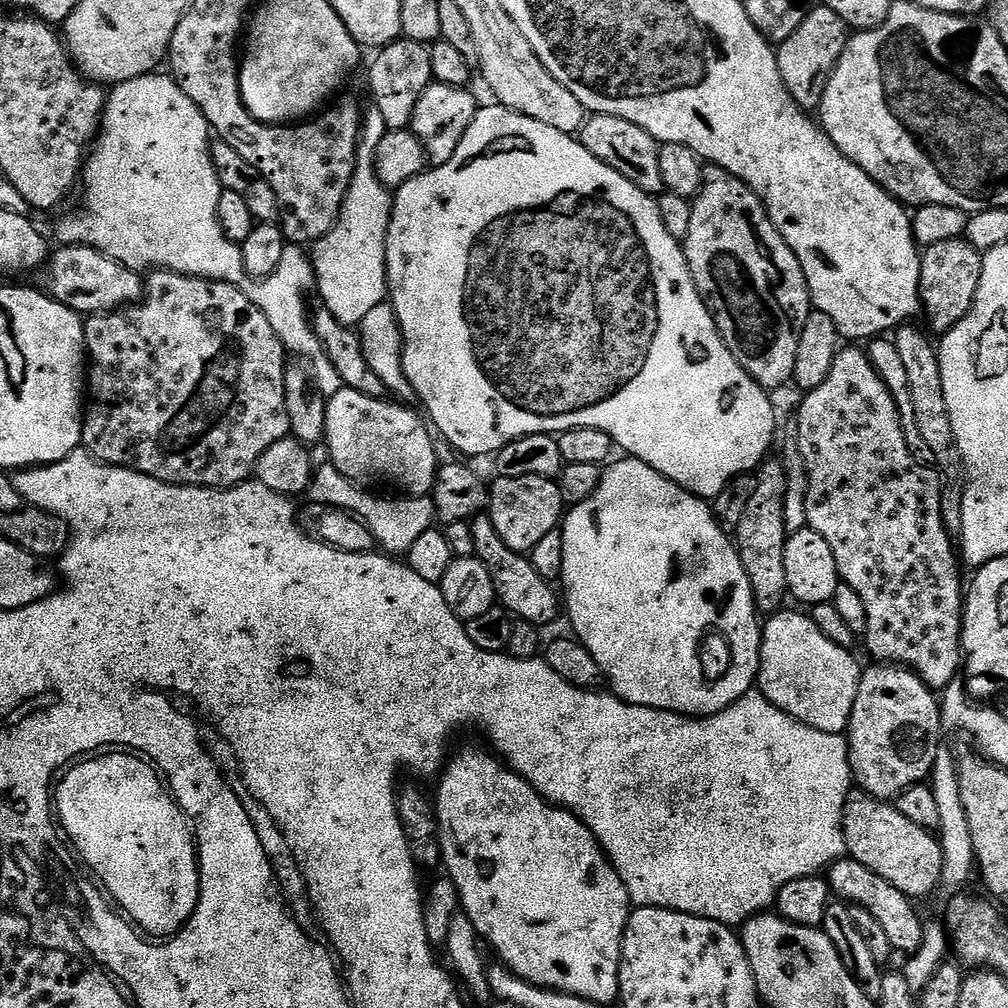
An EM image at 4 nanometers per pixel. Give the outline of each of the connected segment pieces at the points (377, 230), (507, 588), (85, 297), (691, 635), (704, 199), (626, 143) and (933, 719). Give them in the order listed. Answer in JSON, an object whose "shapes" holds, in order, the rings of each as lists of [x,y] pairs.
{"shapes":[[[[368,106],[363,109],[362,123],[360,126],[359,144],[356,150],[356,165],[353,168],[353,178],[346,190],[344,205],[340,207],[340,214],[336,223],[319,240],[311,245],[310,255],[312,257],[312,269],[316,275],[315,291],[320,291],[320,304],[338,322],[349,326],[359,326],[362,318],[374,310],[374,306],[385,303],[388,296],[388,271],[386,270],[386,238],[388,227],[392,221],[393,193],[382,186],[376,177],[376,147],[382,142],[386,125],[382,114],[375,106]]],[[[480,514],[471,521],[471,536],[473,538],[473,550],[476,559],[480,560],[490,569],[496,599],[516,620],[525,620],[537,626],[545,626],[556,616],[556,600],[558,604],[558,592],[549,581],[534,570],[531,559],[527,555],[512,552],[498,538],[498,530],[494,530],[492,518],[487,514]]],[[[66,244],[57,247],[47,261],[48,284],[53,300],[81,314],[115,312],[116,309],[136,303],[144,295],[144,280],[141,273],[118,263],[85,244]]],[[[620,458],[615,462],[609,463],[607,467],[601,471],[600,485],[598,490],[594,490],[594,494],[590,494],[590,498],[586,498],[586,502],[581,504],[571,505],[567,509],[566,515],[562,520],[562,570],[560,571],[560,580],[564,584],[564,592],[562,588],[562,600],[568,603],[568,620],[572,623],[575,639],[579,640],[581,644],[586,646],[586,650],[590,650],[590,654],[594,658],[594,662],[598,662],[603,679],[609,680],[612,683],[611,691],[620,699],[625,700],[627,704],[637,704],[638,706],[646,706],[647,708],[657,708],[658,710],[666,710],[667,712],[676,712],[680,716],[690,716],[699,718],[702,716],[713,716],[722,710],[726,710],[734,702],[745,699],[749,695],[748,692],[757,683],[760,675],[760,637],[762,635],[762,624],[758,619],[756,610],[756,603],[754,602],[754,594],[750,586],[750,578],[746,578],[746,570],[742,566],[742,558],[736,552],[736,546],[733,537],[729,533],[724,532],[718,526],[718,522],[714,518],[709,501],[701,500],[699,496],[694,495],[693,492],[688,492],[682,486],[678,486],[674,481],[667,480],[666,477],[658,470],[651,468],[646,462],[635,458]]],[[[715,166],[703,169],[700,190],[691,201],[690,234],[682,242],[684,257],[690,266],[696,288],[710,310],[720,336],[730,354],[765,390],[793,383],[794,362],[798,362],[798,338],[802,326],[814,310],[812,296],[808,293],[806,274],[782,234],[768,217],[764,204],[750,186]]],[[[592,114],[585,119],[578,131],[578,139],[594,158],[598,158],[606,166],[618,170],[622,178],[634,182],[638,190],[649,194],[664,192],[662,170],[658,170],[658,154],[660,144],[642,126],[634,126],[634,122],[626,122],[626,118]]],[[[883,662],[877,663],[876,668],[861,671],[860,685],[858,686],[858,694],[854,698],[854,710],[850,714],[850,722],[848,723],[848,731],[846,733],[846,739],[848,742],[848,764],[852,767],[852,778],[855,787],[859,791],[866,792],[868,795],[883,800],[885,802],[895,801],[897,796],[906,791],[910,786],[915,784],[923,784],[932,775],[932,767],[936,764],[936,756],[942,750],[942,744],[940,744],[940,732],[942,733],[942,721],[940,718],[940,701],[937,693],[928,685],[924,684],[919,676],[914,672],[908,671],[903,666],[893,666],[885,664]]]]}

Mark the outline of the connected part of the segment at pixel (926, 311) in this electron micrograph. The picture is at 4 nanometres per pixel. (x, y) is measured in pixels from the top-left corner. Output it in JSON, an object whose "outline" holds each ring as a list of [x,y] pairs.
{"outline":[[[950,238],[946,242],[934,242],[927,245],[920,254],[920,306],[923,319],[928,319],[928,324],[937,334],[954,330],[966,314],[970,314],[970,306],[974,306],[974,298],[978,294],[978,282],[982,278],[983,255],[963,238]]]}

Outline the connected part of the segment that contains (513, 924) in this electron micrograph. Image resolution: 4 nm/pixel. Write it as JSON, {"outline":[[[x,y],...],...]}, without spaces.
{"outline":[[[464,748],[452,761],[443,765],[444,773],[440,776],[440,785],[434,795],[434,811],[436,813],[436,839],[440,845],[440,858],[448,879],[457,888],[459,907],[468,916],[477,937],[486,945],[489,944],[497,952],[499,963],[503,964],[518,978],[536,984],[540,988],[553,988],[555,992],[574,994],[578,998],[590,998],[590,1002],[598,1002],[602,1006],[616,1004],[620,994],[620,951],[624,945],[624,931],[628,925],[628,917],[634,911],[634,905],[622,878],[612,869],[612,863],[600,849],[600,843],[594,834],[579,818],[564,808],[543,800],[534,786],[526,782],[507,767],[503,760],[491,751],[483,752],[480,748]]]}

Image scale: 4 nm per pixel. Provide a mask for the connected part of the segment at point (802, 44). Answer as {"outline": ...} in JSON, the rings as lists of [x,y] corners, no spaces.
{"outline":[[[817,6],[813,12],[811,9],[805,15],[804,21],[794,30],[794,34],[790,34],[790,38],[779,41],[776,48],[778,70],[790,98],[794,98],[798,107],[805,110],[819,109],[828,75],[848,45],[849,35],[848,23],[841,16],[834,14],[834,10]]]}

